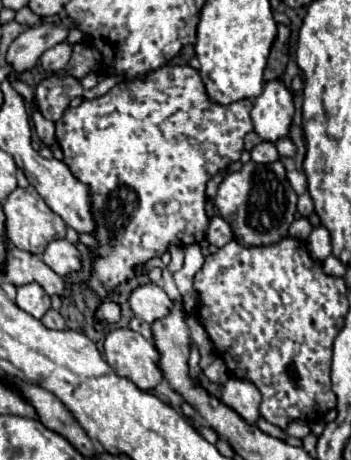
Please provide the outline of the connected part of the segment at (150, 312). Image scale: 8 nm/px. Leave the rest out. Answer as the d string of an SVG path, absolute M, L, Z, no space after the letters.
M142 284L130 294L130 308L136 318L152 324L158 318L164 318L172 310L172 300L158 284Z

